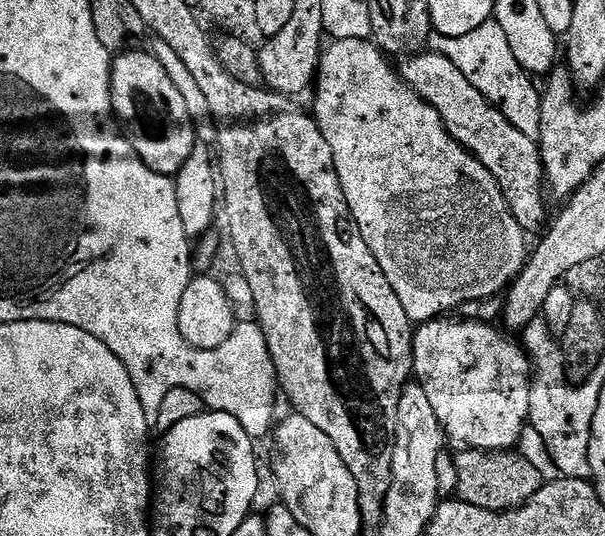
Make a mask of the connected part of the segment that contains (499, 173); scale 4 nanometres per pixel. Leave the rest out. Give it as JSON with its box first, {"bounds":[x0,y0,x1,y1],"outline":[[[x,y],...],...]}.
{"bounds":[400,51,548,231],"outline":[[[437,51],[429,52],[417,52],[413,56],[407,56],[401,62],[403,63],[400,65],[402,80],[412,91],[416,91],[416,95],[420,95],[420,99],[427,101],[438,112],[444,127],[452,135],[452,139],[456,139],[456,143],[463,145],[476,160],[488,169],[492,179],[496,179],[512,215],[522,224],[522,228],[527,231],[538,228],[541,230],[547,224],[548,216],[546,217],[546,201],[542,198],[544,174],[539,142],[535,138],[524,135],[516,127],[512,127],[512,123],[508,123],[506,116],[491,101],[484,99],[484,95],[480,95],[480,91],[476,91],[476,87],[472,87],[472,83],[468,83],[468,79],[464,79],[460,67],[456,67],[456,63],[452,63],[452,59],[440,55]]]}

